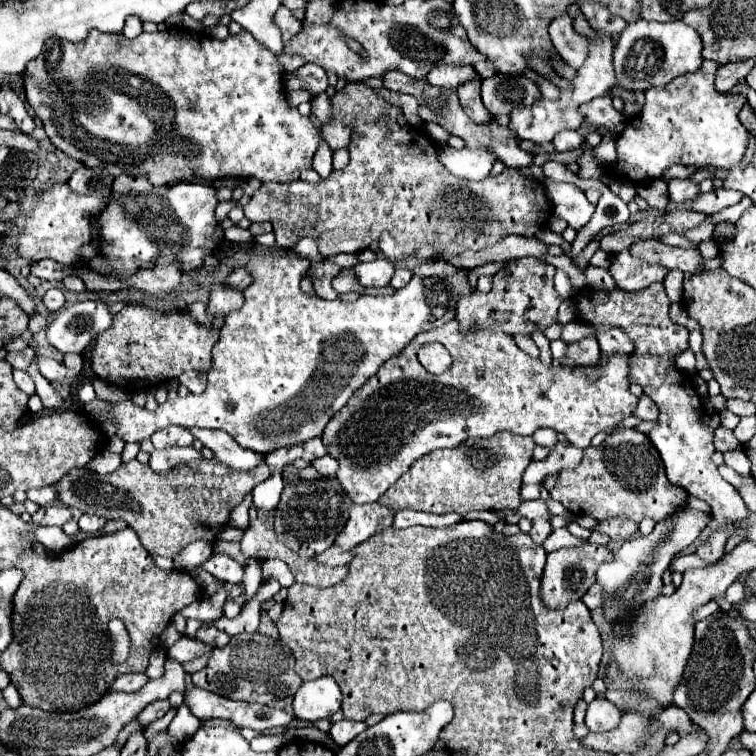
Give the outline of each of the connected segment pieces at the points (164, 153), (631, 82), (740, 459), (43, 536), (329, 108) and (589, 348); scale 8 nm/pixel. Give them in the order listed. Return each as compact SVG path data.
M165 29L157 33L141 33L135 39L127 39L121 33L117 35L107 35L99 31L91 31L83 41L79 43L69 43L69 41L57 41L49 43L45 47L45 55L39 55L37 59L29 61L23 73L23 87L27 95L27 103L35 109L37 117L43 121L43 127L47 131L47 137L51 143L63 151L67 157L81 161L85 167L103 167L107 169L113 177L119 175L145 175L153 185L173 185L179 181L191 181L195 177L201 179L223 179L223 177L255 177L263 183L275 181L275 183L291 183L299 179L301 169L311 167L311 159L315 151L319 149L319 133L309 121L309 117L301 115L295 107L291 107L285 99L285 89L283 89L283 77L285 69L281 69L281 63L277 61L275 53L269 53L251 33L237 33L229 35L227 39L219 41L209 35L193 33L187 29Z
M639 19L635 23L629 23L627 29L621 33L613 53L619 85L629 91L635 91L635 89L645 91L651 85L663 87L679 75L697 71L703 63L701 49L703 47L701 47L699 33L693 27L685 25L683 21L657 23L657 21Z
M741 447L735 449L735 451L723 453L723 457L725 457L725 465L729 465L731 469L735 469L735 471L739 471L739 473L749 473L751 463L749 463L749 459L747 459L747 455L743 453Z
M39 527L33 533L33 539L43 543L47 549L51 549L55 553L63 553L65 549L69 549L73 545L71 537L67 537L61 527Z
M319 93L313 101L311 101L311 107L315 111L315 115L327 115L327 119L333 117L333 105L331 105L331 99L327 93Z
M585 337L577 343L567 345L567 357L577 365L595 365L599 359L599 345L595 337Z

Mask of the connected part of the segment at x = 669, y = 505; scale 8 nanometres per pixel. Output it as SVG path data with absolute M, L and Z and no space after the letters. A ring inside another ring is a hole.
M621 429L611 433L601 447L587 447L583 459L573 469L561 469L551 499L559 501L575 515L589 515L603 521L613 515L623 515L633 521L651 517L661 521L685 505L685 489L671 485L663 471L663 461L645 433L637 429Z

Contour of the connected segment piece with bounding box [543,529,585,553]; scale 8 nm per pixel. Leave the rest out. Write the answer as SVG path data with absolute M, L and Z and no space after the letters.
M553 529L551 535L549 535L549 537L545 539L545 543L543 543L543 549L545 549L547 553L551 553L551 551L557 551L557 549L563 549L563 547L579 547L579 545L583 545L583 543L585 543L585 541L573 537L567 529Z

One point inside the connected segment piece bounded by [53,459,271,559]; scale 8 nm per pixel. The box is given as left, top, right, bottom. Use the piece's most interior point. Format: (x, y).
(167, 510)

